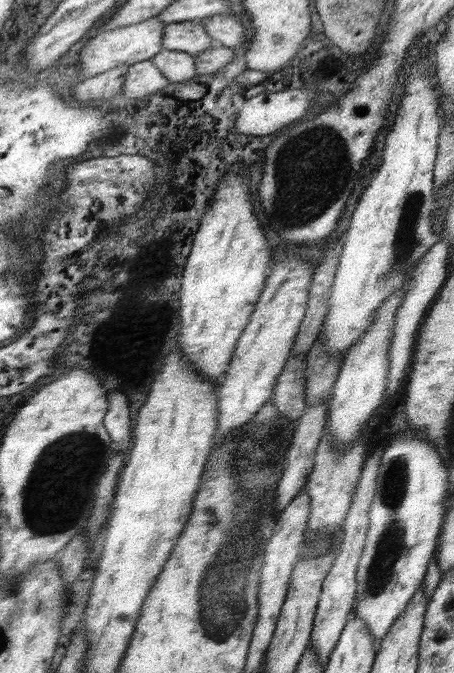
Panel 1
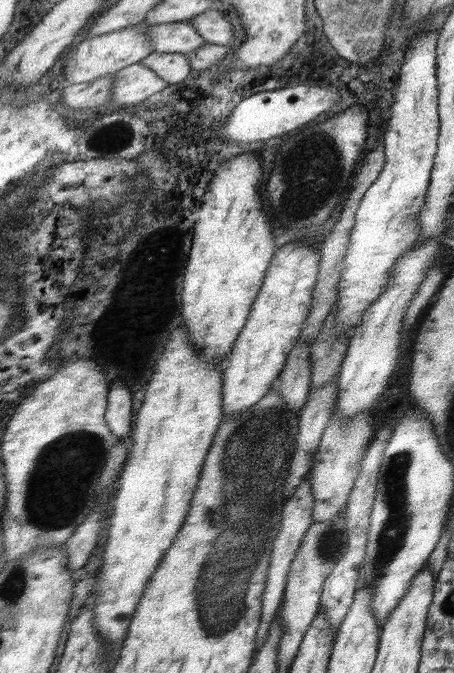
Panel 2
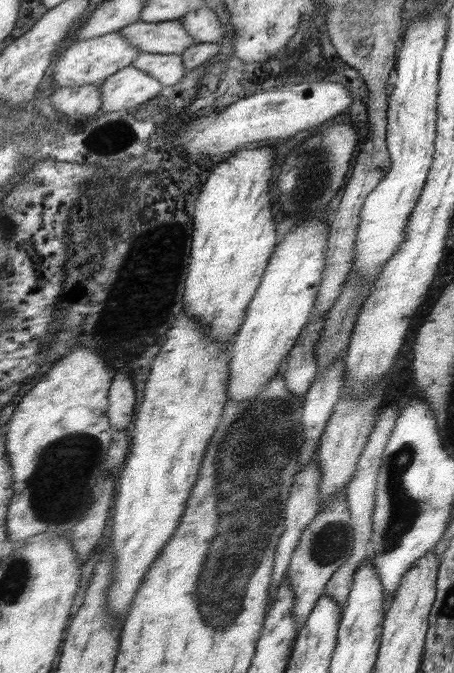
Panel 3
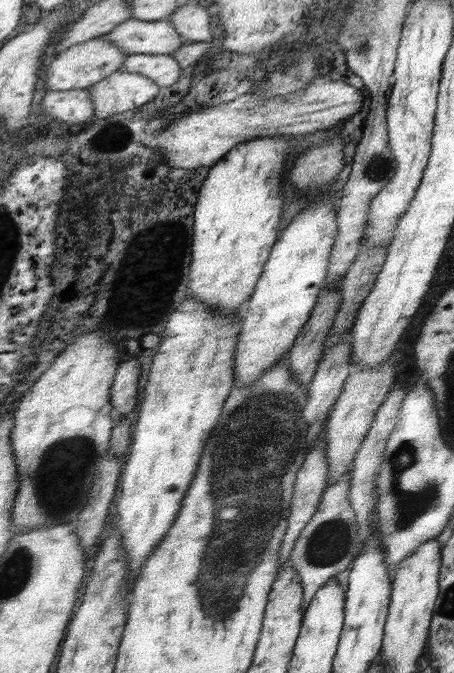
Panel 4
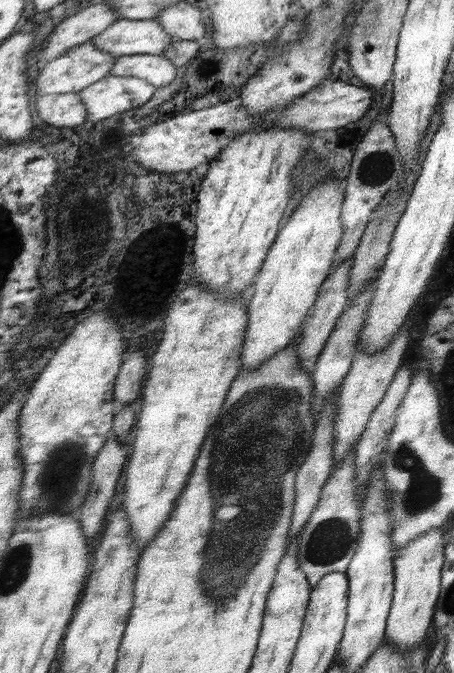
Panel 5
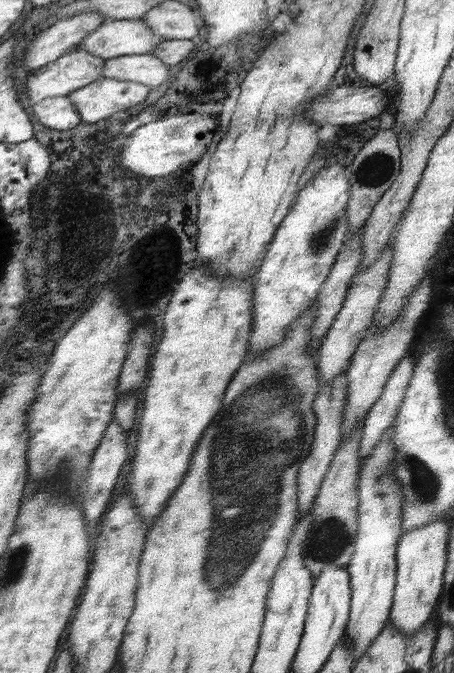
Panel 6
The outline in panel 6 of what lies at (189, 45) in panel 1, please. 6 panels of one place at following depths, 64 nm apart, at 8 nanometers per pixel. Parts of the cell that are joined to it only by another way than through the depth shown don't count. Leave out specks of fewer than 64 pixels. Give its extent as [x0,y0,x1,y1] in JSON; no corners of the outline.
[74,19,164,60]

